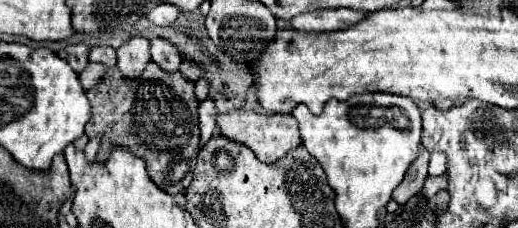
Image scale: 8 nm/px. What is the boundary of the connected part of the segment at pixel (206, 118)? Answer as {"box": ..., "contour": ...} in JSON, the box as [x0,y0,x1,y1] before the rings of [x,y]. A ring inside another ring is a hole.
{"box":[199,97,217,145],"contour":[[[211,97],[203,99],[199,105],[199,127],[201,127],[201,145],[205,145],[217,131],[217,109]]]}

